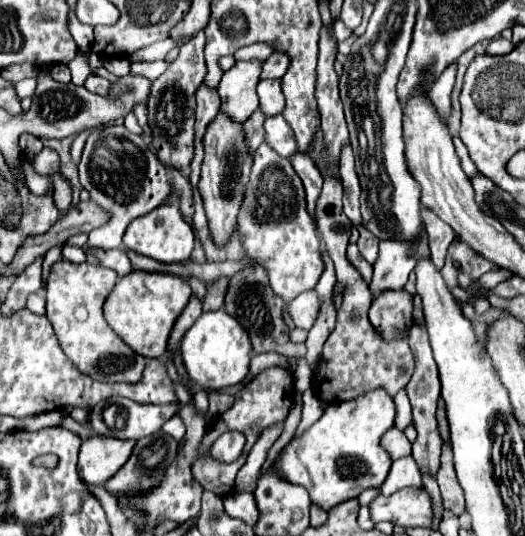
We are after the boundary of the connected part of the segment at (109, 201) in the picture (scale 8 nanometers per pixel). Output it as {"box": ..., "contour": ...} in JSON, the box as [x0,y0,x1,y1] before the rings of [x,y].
{"box":[78,124,172,248],"contour":[[[120,124],[92,130],[78,164],[78,172],[80,184],[90,192],[90,200],[110,214],[110,220],[104,226],[94,228],[88,234],[86,246],[120,248],[126,226],[134,218],[162,206],[172,194],[168,172],[158,162],[158,156],[154,156],[154,150],[142,136],[128,132]]]}

